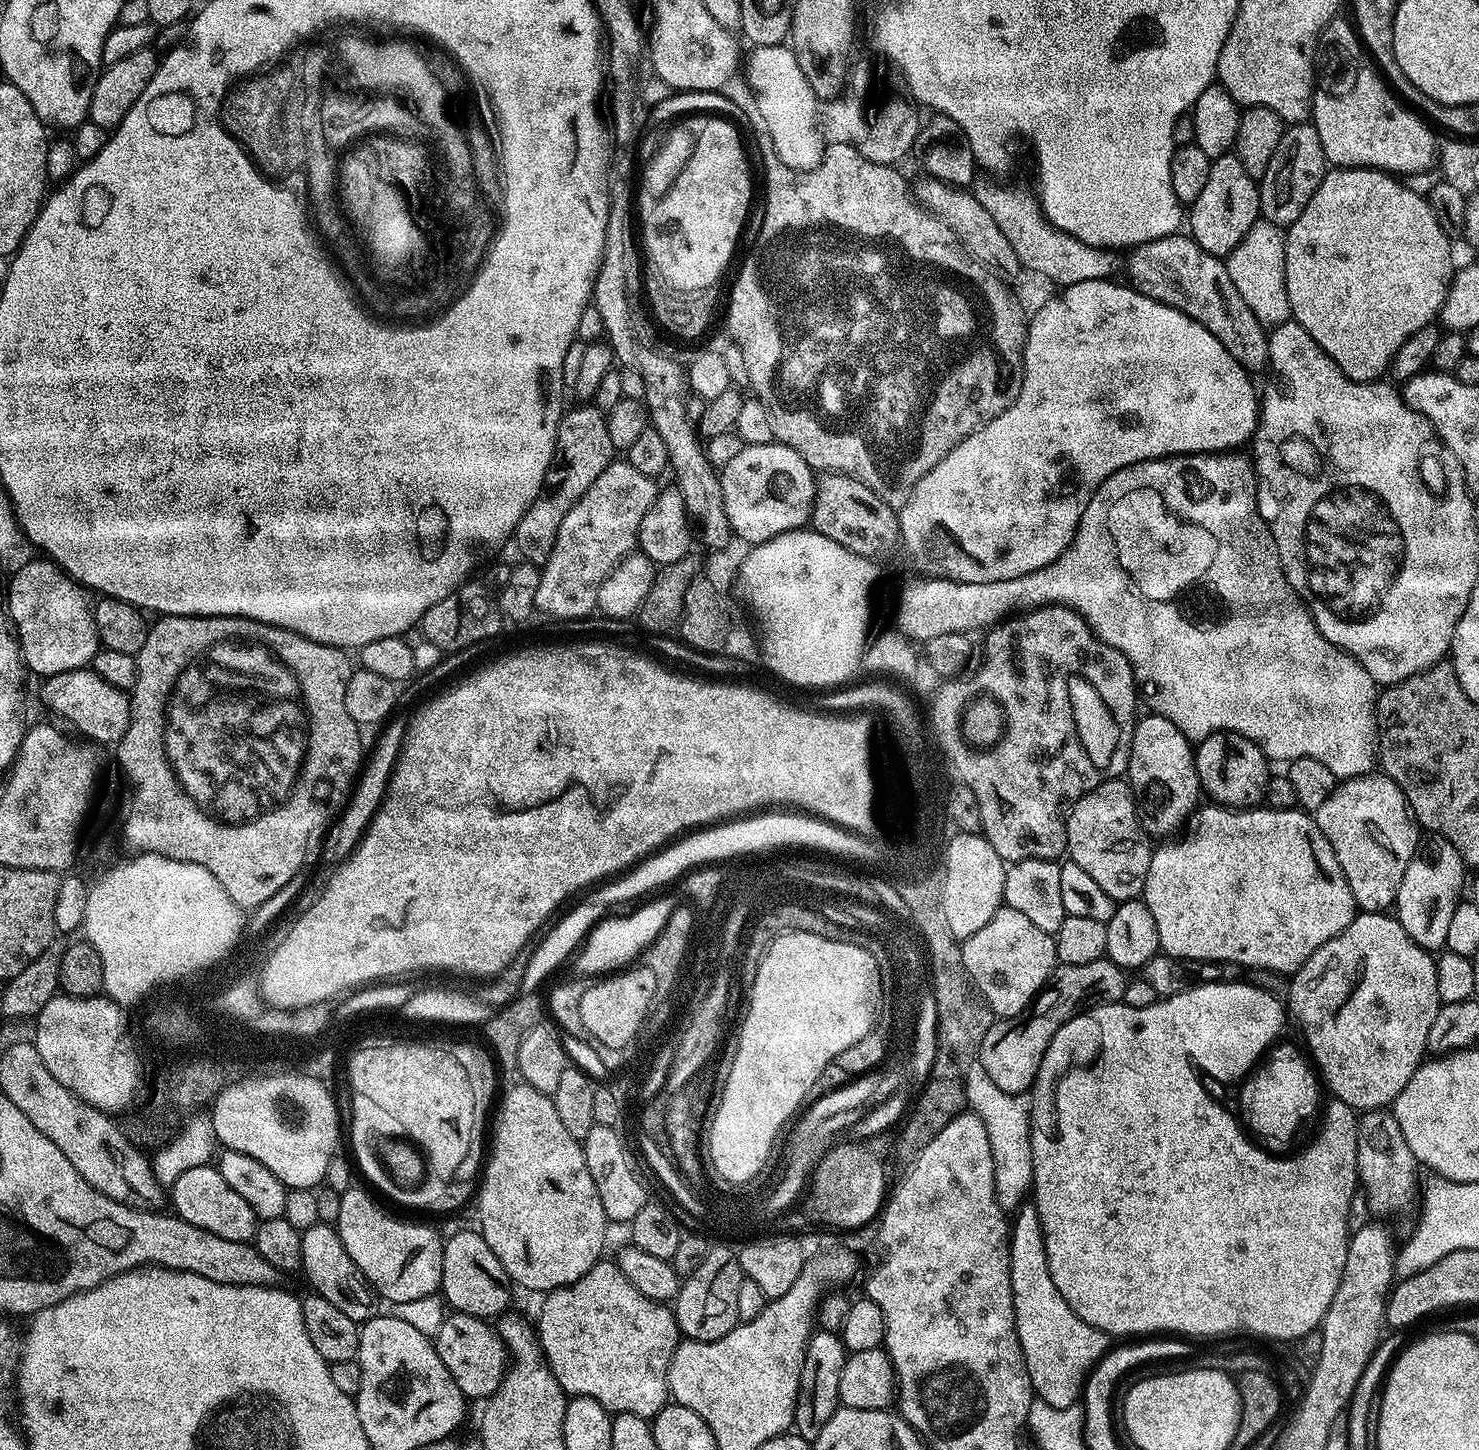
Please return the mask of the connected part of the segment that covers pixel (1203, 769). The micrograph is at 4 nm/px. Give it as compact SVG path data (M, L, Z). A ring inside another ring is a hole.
M1215 732L1195 745L1196 773L1205 797L1221 808L1255 808L1264 804L1270 761L1250 738L1233 732Z

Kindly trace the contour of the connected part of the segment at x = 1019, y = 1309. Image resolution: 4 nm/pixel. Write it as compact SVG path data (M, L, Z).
M1035 1203L1021 1204L1015 1216L1010 1224L1008 1249L1018 1342L1030 1374L1033 1393L1050 1406L1068 1408L1081 1399L1085 1380L1109 1351L1110 1337L1107 1332L1078 1318L1066 1298L1058 1294L1058 1286L1054 1286L1054 1278L1050 1278L1044 1231Z

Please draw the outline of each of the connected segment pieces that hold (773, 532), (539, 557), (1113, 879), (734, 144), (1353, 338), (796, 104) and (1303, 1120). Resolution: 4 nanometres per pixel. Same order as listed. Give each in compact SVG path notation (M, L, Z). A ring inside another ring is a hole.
M744 444L730 462L722 465L719 473L722 486L722 502L726 510L728 527L745 540L745 545L755 546L766 543L770 538L787 532L803 529L812 519L812 504L815 496L816 481L814 469L798 454L785 444Z
M595 406L576 407L580 408L569 407L560 417L554 454L546 470L544 485L516 527L514 545L521 552L520 556L539 566L550 558L550 550L554 550L554 542L558 538L558 526L562 526L566 514L570 514L574 502L578 502L578 498L582 498L582 494L594 486L594 478L598 478L598 474L602 474L602 470L606 470L606 466L614 460L605 413Z
M1127 779L1107 780L1102 782L1102 786L1094 786L1094 790L1078 798L1078 802L1068 812L1066 834L1068 835L1067 859L1082 866L1082 870L1086 870L1086 874L1090 874L1090 878L1094 878L1094 882L1098 882L1098 886L1102 886L1102 890L1106 890L1106 894L1110 894L1112 900L1117 902L1135 900L1143 893L1146 870L1150 870L1154 844L1148 833L1144 831L1136 798Z
M708 118L703 121L705 124L701 126L700 132L695 133L696 141L694 142L694 150L690 154L690 162L686 162L686 166L682 170L682 174L678 174L678 178L674 182L674 186L670 186L670 190L660 199L660 201L647 209L644 220L644 248L648 251L648 256L652 259L655 275L659 276L669 288L676 288L679 292L689 292L690 290L702 290L703 288L712 288L715 280L723 274L728 268L728 263L732 260L732 255L736 252L736 243L740 240L740 231L744 228L744 219L748 216L748 207L752 204L752 176L748 173L748 156L744 153L744 144L740 141L740 128L731 124L728 120L717 120Z
M1333 167L1331 170L1325 171L1322 182L1318 186L1318 190L1314 190L1314 194L1310 198L1310 202L1306 202L1306 210L1302 210L1302 214L1298 214L1296 221L1287 225L1285 235L1285 286L1286 296L1289 299L1289 310L1291 312L1291 319L1295 323L1302 326L1302 330L1306 330L1306 334L1310 334L1310 338L1314 338L1314 342L1318 342L1318 346L1322 346L1322 350L1326 350L1326 354L1330 354L1330 358L1334 358L1334 362L1342 370L1342 374L1346 374L1346 378L1356 380L1359 384L1367 384L1369 382L1376 382L1381 379L1380 376L1389 371L1392 359L1395 358L1396 351L1402 346L1404 342L1412 334L1423 328L1428 328L1431 325L1431 320L1435 321L1440 315L1440 307L1444 304L1444 299L1448 293L1448 285L1452 283L1454 275L1454 267L1452 268L1452 248L1450 245L1450 237L1442 230L1442 226L1438 226L1438 218L1434 214L1432 205L1428 203L1423 195L1419 196L1412 188L1407 188L1403 184L1403 179L1397 178L1395 175L1387 172L1381 172L1379 168L1338 168Z
M784 44L754 46L750 51L744 64L744 77L755 96L758 111L765 119L775 153L790 169L799 172L816 169L821 164L826 147L826 139L818 130L820 102L798 66L796 55L791 47Z
M1277 1043L1268 1049L1263 1059L1243 1077L1239 1085L1241 1086L1239 1115L1247 1131L1253 1137L1261 1136L1256 1138L1259 1138L1263 1147L1273 1154L1284 1154L1295 1149L1296 1135L1311 1122L1312 1115L1315 1112L1317 1115L1322 1108L1321 1081L1309 1057L1301 1052L1292 1044Z

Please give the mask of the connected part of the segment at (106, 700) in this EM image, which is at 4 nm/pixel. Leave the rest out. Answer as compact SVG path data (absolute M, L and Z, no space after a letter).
M91 667L54 674L41 684L44 685L40 688L40 696L48 707L47 711L65 717L76 732L81 732L77 732L81 737L100 746L112 746L126 734L132 721L132 701L129 693L118 686L110 686L106 678L98 678L98 674Z

